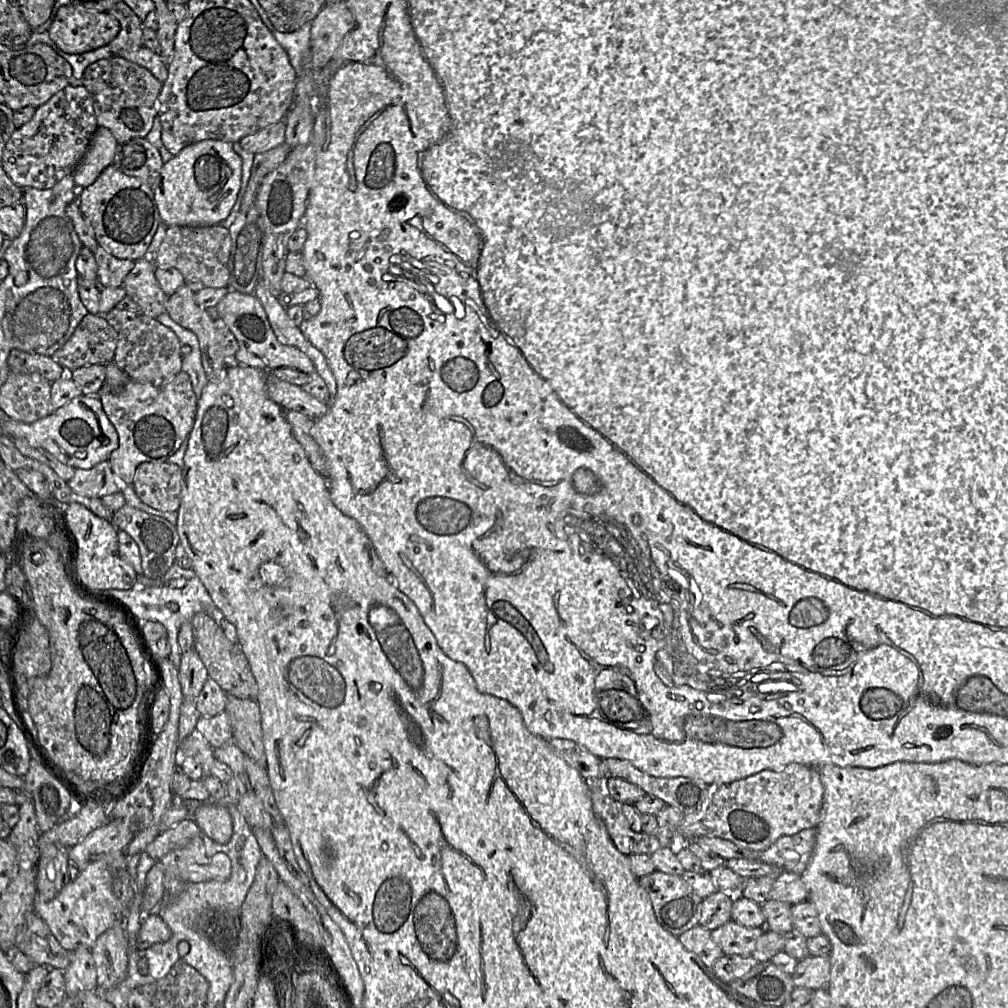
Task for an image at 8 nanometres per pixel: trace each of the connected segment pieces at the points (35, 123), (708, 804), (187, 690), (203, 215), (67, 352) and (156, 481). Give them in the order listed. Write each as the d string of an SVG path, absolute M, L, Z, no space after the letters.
M67 85L36 108L29 122L14 131L3 149L2 167L23 190L49 189L65 176L71 176L97 127L90 93L83 85Z
M790 764L780 771L763 770L731 783L708 785L700 810L684 815L679 825L679 845L701 836L729 840L748 853L759 853L780 837L815 829L820 821L824 787L816 767Z
M194 648L182 653L178 677L183 697L196 699L209 676Z
M203 140L197 143L188 145L182 149L177 155L173 156L168 162L163 163L158 177L155 182L149 184L153 190L154 200L157 205L161 222L167 227L169 226L213 226L225 220L231 212L241 186L242 160L241 157L234 151L233 145L228 142L218 140Z
M88 313L75 328L67 342L51 357L65 370L75 370L93 364L108 364L113 361L118 332L107 322L105 315Z
M167 461L141 463L132 486L146 505L159 511L175 512L181 503L182 468Z

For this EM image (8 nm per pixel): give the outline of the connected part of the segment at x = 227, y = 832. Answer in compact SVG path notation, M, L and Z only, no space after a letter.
M212 801L198 805L193 814L193 820L200 830L219 844L229 842L233 824L231 814L226 806Z

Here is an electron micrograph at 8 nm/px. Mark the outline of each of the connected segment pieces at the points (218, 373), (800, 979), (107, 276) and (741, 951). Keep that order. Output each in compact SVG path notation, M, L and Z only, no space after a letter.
M186 285L179 287L166 300L166 312L177 324L192 331L198 338L201 362L208 381L217 381L224 377L226 365L223 359L223 337L210 318L206 309L201 308L194 299L195 293Z
M828 955L806 957L800 960L792 973L796 988L811 990L824 987L829 980L831 963Z
M98 245L93 251L97 264L98 284L100 287L122 287L123 281L134 267L132 260L118 259Z
M729 921L712 930L711 938L722 949L724 955L750 956L764 932L763 927L750 928Z

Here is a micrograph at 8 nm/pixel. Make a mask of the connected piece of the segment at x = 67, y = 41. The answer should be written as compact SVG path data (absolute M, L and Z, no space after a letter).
M73 4L61 6L47 32L62 51L81 54L108 45L120 24L109 13L89 11Z

